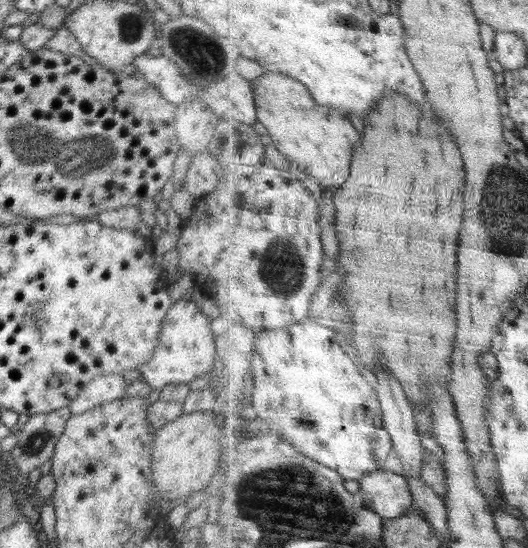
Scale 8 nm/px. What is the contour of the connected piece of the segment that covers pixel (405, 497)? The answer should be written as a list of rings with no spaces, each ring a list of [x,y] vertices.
[[[381,470],[359,480],[364,506],[372,507],[385,519],[396,519],[415,507],[414,492],[403,474]]]

